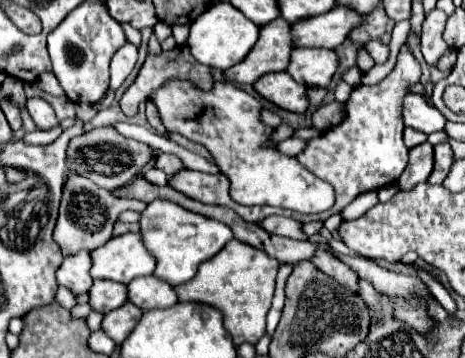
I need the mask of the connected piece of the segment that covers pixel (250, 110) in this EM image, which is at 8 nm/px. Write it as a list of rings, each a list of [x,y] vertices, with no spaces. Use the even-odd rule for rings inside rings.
[[[167,79],[151,93],[161,123],[169,133],[181,133],[189,141],[203,145],[219,171],[231,183],[231,197],[241,205],[273,205],[297,213],[321,213],[335,203],[333,187],[317,179],[295,157],[287,157],[271,139],[273,129],[261,121],[261,103],[235,83],[213,81],[211,91],[183,91],[179,85],[193,85],[187,79]]]

